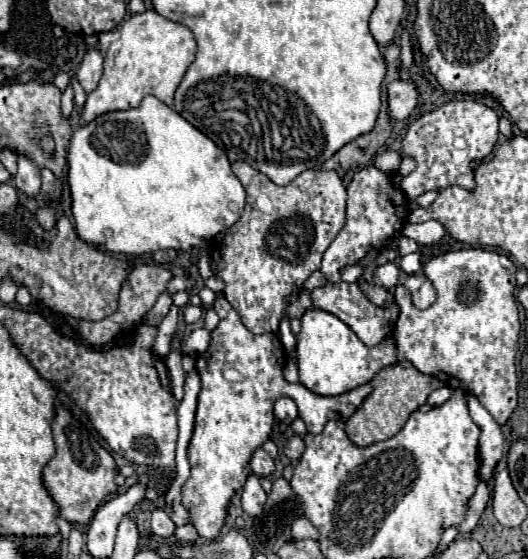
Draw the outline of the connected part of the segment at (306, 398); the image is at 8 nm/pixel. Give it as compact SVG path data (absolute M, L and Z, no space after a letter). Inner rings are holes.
M219 295L215 299L213 309L217 311L221 321L219 321L217 329L211 333L209 349L197 357L197 373L201 377L201 393L199 393L199 403L197 403L197 413L195 413L193 437L191 437L189 447L187 447L187 459L191 463L191 477L185 481L185 485L181 489L181 503L189 511L191 523L195 525L197 533L207 541L215 541L219 537L219 533L225 525L229 503L231 503L233 495L237 493L237 489L243 487L243 483L249 475L249 461L251 461L255 449L259 449L269 439L269 433L271 433L273 423L275 423L273 403L279 397L289 396L292 398L298 407L298 416L306 424L307 432L319 434L323 431L325 423L331 419L347 421L361 407L365 397L373 391L373 383L365 383L365 385L361 385L349 393L337 395L337 397L321 397L321 395L307 391L300 382L287 383L283 379L283 367L281 367L283 355L279 353L279 351L283 351L283 345L279 343L279 337L277 337L277 345L275 345L273 333L253 335L241 323L241 317L237 315L237 311L229 305L229 301L223 295ZM227 369L235 369L241 375L241 379L239 381L227 381L223 377L223 373Z

